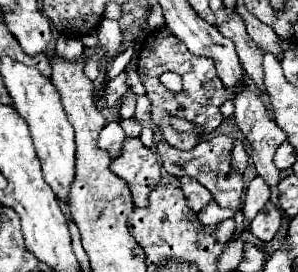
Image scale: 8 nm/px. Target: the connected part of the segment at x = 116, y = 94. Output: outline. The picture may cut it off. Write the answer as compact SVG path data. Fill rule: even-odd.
M123 70L117 78L113 78L111 82L107 82L107 86L103 88L103 100L105 100L105 106L113 106L123 94L125 90L129 90L129 84L127 84L127 70Z

